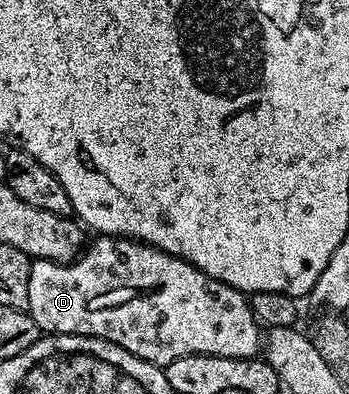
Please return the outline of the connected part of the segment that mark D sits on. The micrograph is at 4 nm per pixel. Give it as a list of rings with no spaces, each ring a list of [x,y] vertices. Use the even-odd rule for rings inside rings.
[[[96,237],[75,263],[35,260],[30,269],[30,301],[26,310],[41,332],[103,339],[105,344],[126,349],[137,360],[153,365],[167,365],[187,355],[250,359],[262,347],[261,324],[241,292],[212,279],[184,259],[123,237]]]

